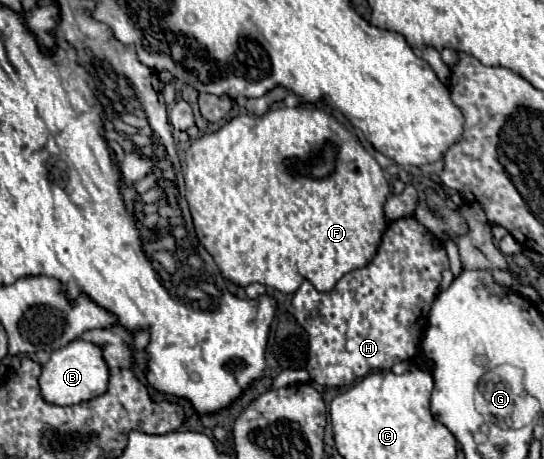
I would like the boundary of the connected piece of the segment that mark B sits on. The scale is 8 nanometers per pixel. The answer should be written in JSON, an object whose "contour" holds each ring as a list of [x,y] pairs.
{"contour":[[[76,339],[70,341],[66,347],[52,353],[48,363],[42,367],[42,375],[38,379],[40,383],[40,395],[46,399],[46,403],[54,405],[76,405],[88,399],[94,399],[106,391],[108,385],[108,367],[102,359],[100,347],[94,343]]]}

